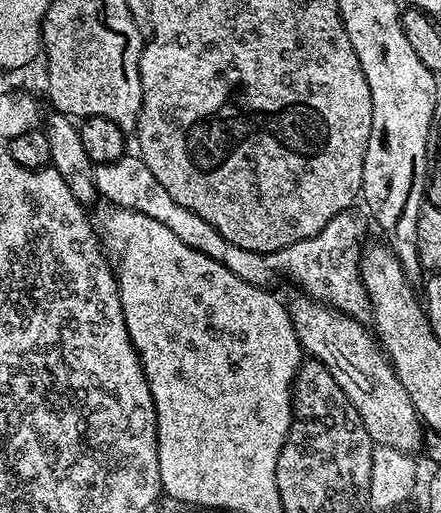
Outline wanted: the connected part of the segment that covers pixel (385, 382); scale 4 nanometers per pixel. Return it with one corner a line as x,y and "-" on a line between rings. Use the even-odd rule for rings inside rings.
303,293
298,296
292,302
289,301
287,306
302,350
308,356
318,359
331,373
331,377
335,377
335,381
339,381
339,389
343,389
343,393
347,393
351,405
355,405
355,409
374,444
378,447
390,447
410,453
420,452
423,436
421,416
417,414
411,397
407,397
407,389
403,389
399,377
393,372
393,364
383,354
372,332
332,304
316,300

